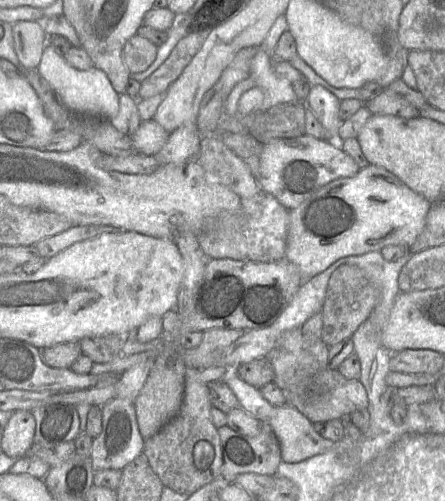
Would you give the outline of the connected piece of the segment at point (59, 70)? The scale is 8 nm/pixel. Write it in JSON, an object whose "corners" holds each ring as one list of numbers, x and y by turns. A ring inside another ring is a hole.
{"corners":[[49,44,44,47,37,70,49,83,60,102,70,111,105,118,112,118,118,113,120,94,113,88,103,70,95,66,87,70,77,69,68,64,63,54]]}

